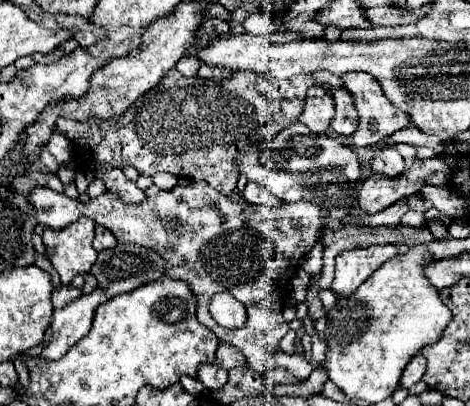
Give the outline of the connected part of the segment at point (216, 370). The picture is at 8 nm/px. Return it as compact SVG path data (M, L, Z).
M203 364L197 376L207 390L221 390L227 384L227 370L217 364Z

